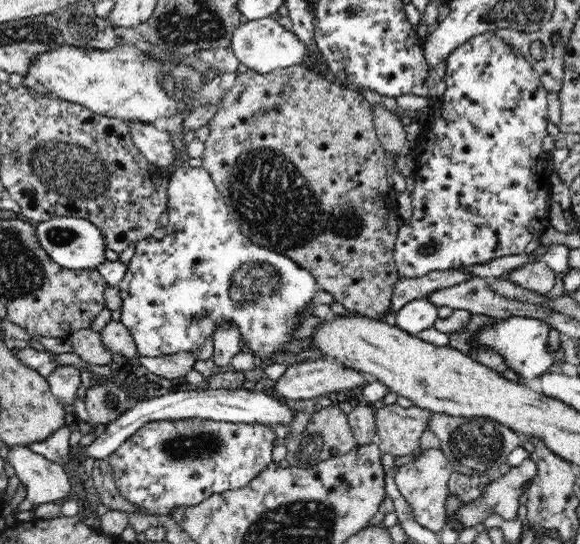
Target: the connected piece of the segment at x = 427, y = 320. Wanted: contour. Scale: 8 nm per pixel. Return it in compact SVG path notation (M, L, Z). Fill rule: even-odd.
M419 298L401 307L396 314L394 325L415 336L420 331L433 328L437 318L437 306L428 298Z

